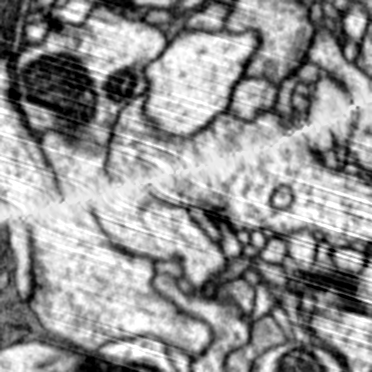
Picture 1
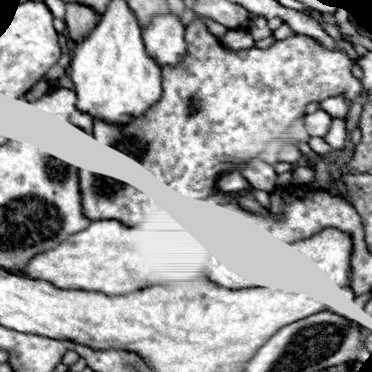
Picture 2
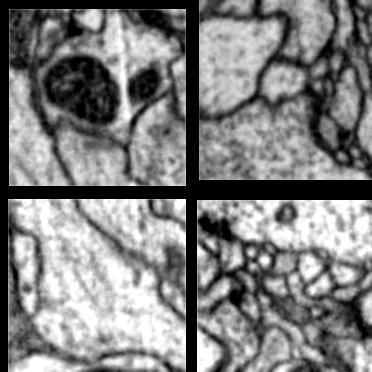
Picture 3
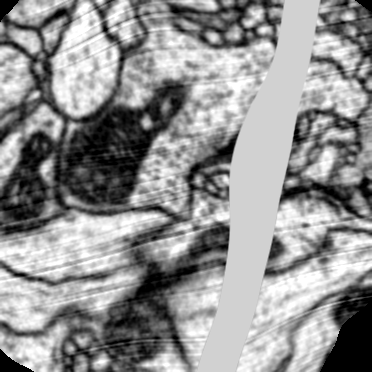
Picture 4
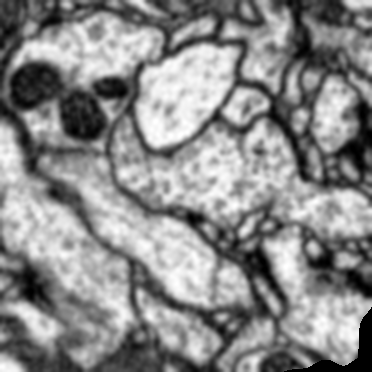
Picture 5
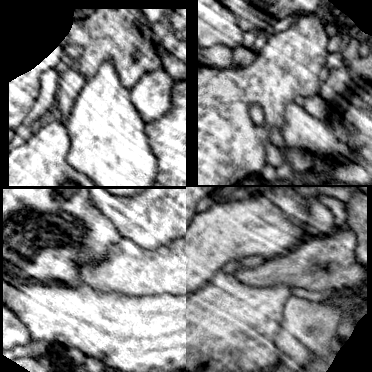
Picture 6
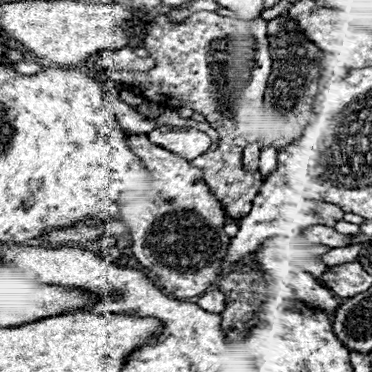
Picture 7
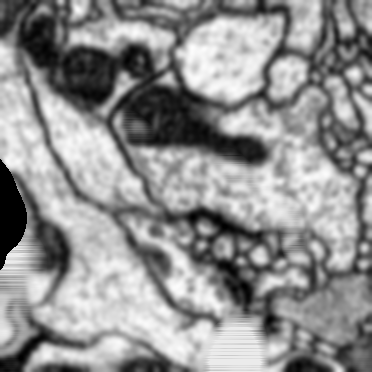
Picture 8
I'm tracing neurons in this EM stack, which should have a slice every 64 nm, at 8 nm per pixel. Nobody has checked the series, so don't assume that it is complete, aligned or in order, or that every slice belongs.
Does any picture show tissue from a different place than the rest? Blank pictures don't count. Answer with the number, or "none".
7

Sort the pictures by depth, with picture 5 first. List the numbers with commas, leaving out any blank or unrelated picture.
5, 6, 1, 3, 2, 8, 4

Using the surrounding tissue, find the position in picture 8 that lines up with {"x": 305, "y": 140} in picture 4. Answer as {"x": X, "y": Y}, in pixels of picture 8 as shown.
{"x": 286, "y": 245}

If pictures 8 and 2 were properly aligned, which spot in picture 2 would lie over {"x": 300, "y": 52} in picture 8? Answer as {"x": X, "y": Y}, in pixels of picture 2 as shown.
{"x": 159, "y": 5}

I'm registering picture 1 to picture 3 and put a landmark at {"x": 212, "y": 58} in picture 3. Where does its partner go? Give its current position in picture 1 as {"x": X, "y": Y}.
{"x": 193, "y": 68}

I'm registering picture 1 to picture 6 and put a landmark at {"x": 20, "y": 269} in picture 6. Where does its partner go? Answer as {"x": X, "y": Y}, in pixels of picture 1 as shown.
{"x": 16, "y": 98}

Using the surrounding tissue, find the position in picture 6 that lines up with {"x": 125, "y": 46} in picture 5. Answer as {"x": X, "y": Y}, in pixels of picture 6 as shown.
{"x": 39, "y": 164}

